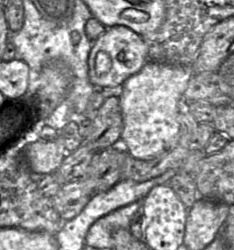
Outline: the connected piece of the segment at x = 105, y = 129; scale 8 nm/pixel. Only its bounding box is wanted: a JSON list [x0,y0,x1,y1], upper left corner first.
[82,97,122,151]

